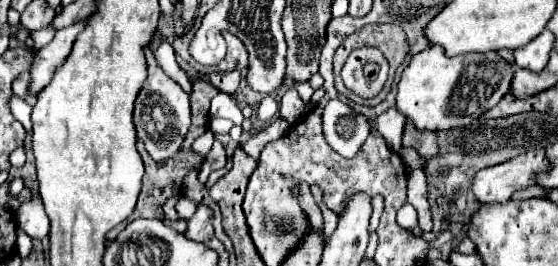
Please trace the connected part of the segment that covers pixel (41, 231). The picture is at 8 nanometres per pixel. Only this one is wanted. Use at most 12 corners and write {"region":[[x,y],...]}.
{"region":[[40,199],[18,207],[16,223],[28,237],[50,233]]}

